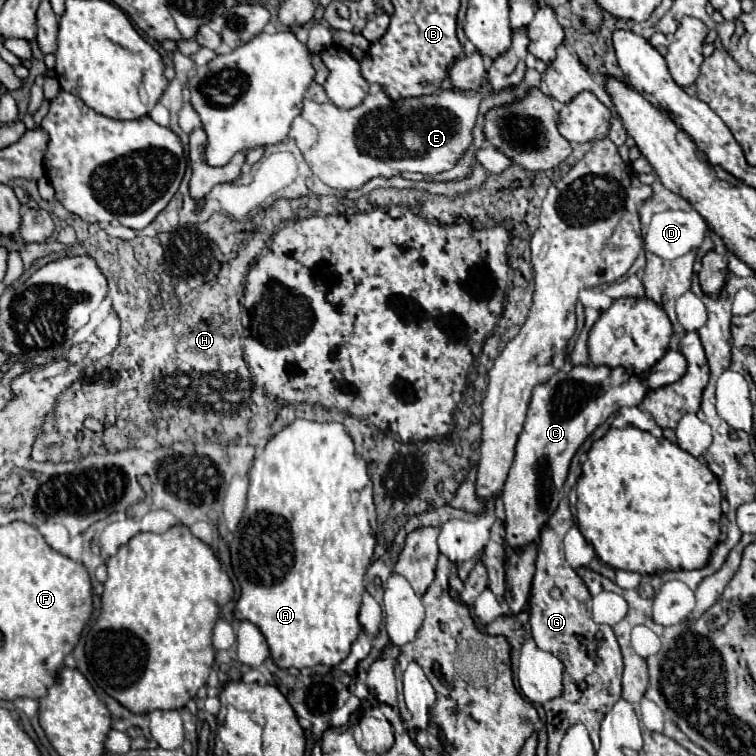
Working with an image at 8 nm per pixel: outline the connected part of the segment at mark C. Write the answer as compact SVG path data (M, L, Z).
M668 350L646 374L646 380L628 374L624 368L578 364L570 372L556 372L544 384L532 390L524 432L516 444L516 458L502 490L506 508L506 548L522 548L538 540L540 528L554 514L562 498L562 484L568 466L580 444L620 406L638 406L648 390L664 388L680 380L686 372L686 360L680 352Z

